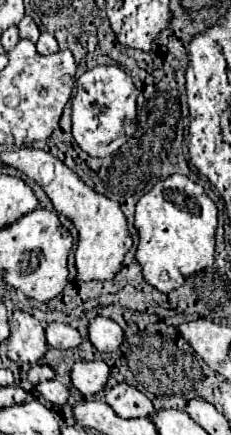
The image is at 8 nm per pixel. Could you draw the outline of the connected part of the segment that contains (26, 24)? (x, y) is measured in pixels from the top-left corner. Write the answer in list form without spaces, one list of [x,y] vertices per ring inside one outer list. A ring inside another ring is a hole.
[[[24,17],[20,23],[18,23],[18,31],[20,31],[20,39],[30,39],[30,41],[38,41],[38,35],[40,35],[40,31],[38,31],[38,27],[36,27],[36,23],[34,23],[34,19],[32,17]]]

